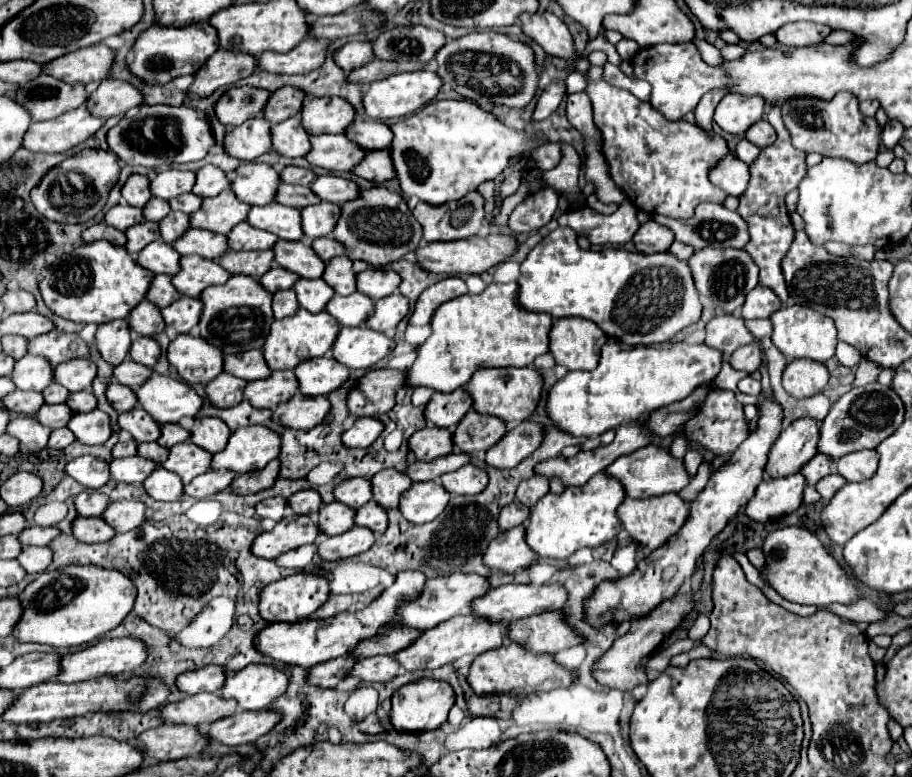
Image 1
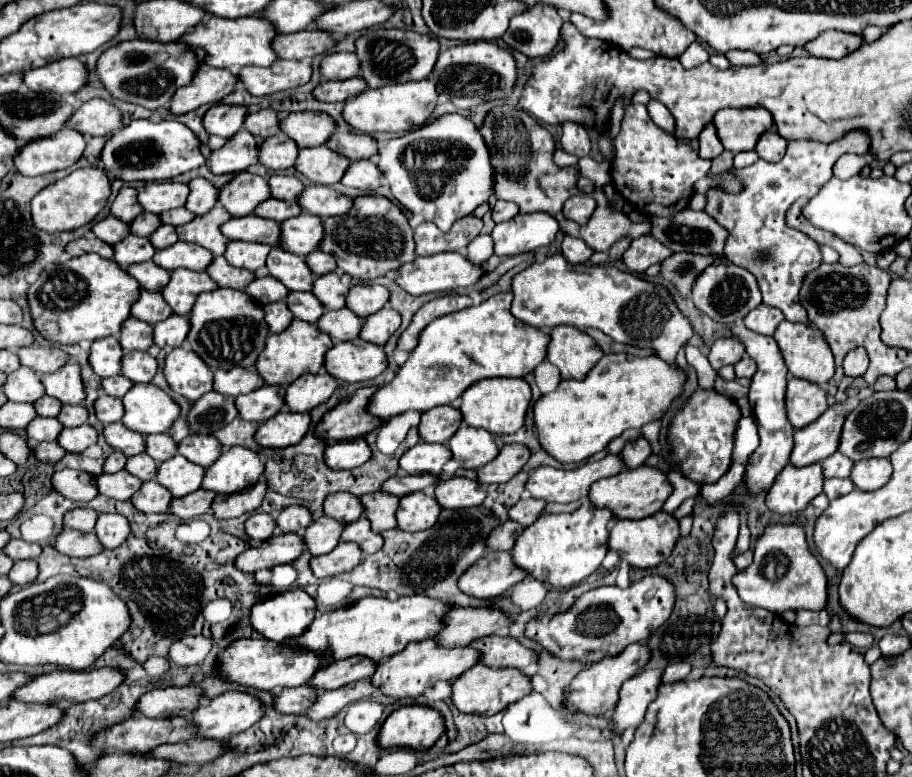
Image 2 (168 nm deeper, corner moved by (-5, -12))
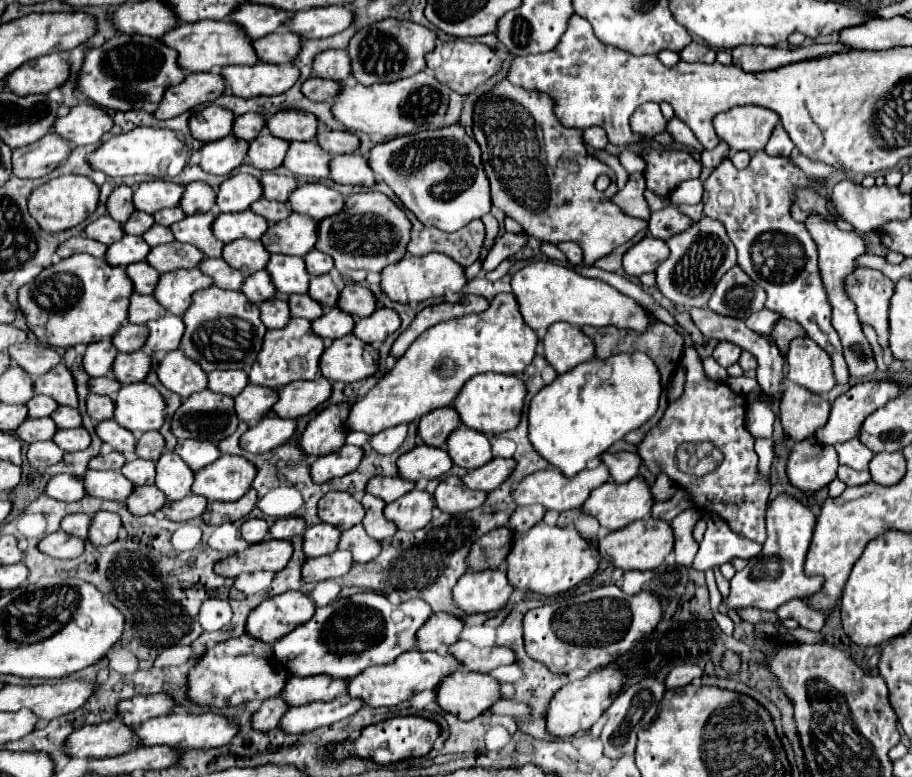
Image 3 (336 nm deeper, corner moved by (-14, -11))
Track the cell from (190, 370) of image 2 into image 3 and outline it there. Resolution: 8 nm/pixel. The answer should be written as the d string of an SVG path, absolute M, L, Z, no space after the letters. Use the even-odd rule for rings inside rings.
M180 349L168 353L158 363L156 375L166 389L178 393L182 399L190 397L196 391L206 389L206 383L208 383L208 377L200 369L200 365L190 361Z

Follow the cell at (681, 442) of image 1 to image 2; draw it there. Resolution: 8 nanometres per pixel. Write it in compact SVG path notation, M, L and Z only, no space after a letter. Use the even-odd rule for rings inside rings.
M669 472L669 480L671 480L671 484L675 486L675 492L673 492L671 500L667 500L667 504L663 504L663 510L671 514L685 498L695 496L701 486L695 484L693 480L689 480L689 478L685 478L685 476L679 474L679 472Z

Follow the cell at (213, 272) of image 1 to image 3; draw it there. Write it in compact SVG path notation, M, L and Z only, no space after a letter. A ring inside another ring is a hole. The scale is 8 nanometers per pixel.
M178 269L162 273L152 295L168 313L182 317L190 305L192 295L210 285L212 279L200 269Z

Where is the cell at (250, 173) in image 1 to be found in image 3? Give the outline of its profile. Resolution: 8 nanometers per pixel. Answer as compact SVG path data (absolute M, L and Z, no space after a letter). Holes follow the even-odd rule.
M238 173L228 177L216 195L216 205L222 213L238 213L250 209L254 201L262 197L262 185L256 177Z

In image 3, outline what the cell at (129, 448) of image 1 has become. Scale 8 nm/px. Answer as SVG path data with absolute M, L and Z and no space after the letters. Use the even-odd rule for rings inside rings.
M112 451L108 455L92 457L90 463L88 463L88 469L112 469L112 471L120 471L124 463L126 463L124 455L120 455L118 451Z

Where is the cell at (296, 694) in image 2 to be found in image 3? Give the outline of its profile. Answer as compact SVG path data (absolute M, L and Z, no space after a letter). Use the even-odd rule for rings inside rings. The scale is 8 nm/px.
M272 697L266 699L260 709L252 715L252 727L256 727L256 731L270 731L276 729L284 711L286 711L286 703L280 697Z

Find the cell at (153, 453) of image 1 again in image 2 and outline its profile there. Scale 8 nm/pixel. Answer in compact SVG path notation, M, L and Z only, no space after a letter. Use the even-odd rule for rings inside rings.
M137 454L137 456L131 456L127 460L125 470L131 472L133 476L137 476L139 480L147 482L147 480L155 480L155 472L159 470L159 466L147 454Z

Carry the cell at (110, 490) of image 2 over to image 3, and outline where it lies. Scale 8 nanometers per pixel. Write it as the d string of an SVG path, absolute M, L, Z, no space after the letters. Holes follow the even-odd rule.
M86 471L82 483L90 497L108 501L126 501L134 489L120 471Z

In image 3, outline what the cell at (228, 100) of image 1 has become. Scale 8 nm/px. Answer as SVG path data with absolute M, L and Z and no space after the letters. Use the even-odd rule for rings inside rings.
M208 105L200 111L200 115L196 113L196 115L190 117L188 127L190 127L194 139L208 143L208 141L222 139L224 135L230 135L232 123L234 123L232 111L216 107L216 105Z

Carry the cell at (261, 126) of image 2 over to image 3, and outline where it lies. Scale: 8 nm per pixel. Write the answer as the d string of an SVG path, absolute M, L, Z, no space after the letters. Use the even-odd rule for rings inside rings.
M244 113L244 115L236 117L236 123L232 123L232 135L236 135L238 139L244 139L244 141L256 139L264 129L266 129L266 123L256 113Z

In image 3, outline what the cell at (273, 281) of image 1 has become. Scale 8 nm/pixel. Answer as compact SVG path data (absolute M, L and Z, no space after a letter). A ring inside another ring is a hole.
M256 271L256 273L248 275L244 279L240 291L248 299L252 299L252 303L262 303L264 299L272 299L276 295L276 287L266 271Z

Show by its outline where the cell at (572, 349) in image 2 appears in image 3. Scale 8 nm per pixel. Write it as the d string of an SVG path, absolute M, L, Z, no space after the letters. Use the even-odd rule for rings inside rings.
M554 323L544 337L544 359L556 373L570 371L572 367L594 359L594 343L578 327L570 323Z

